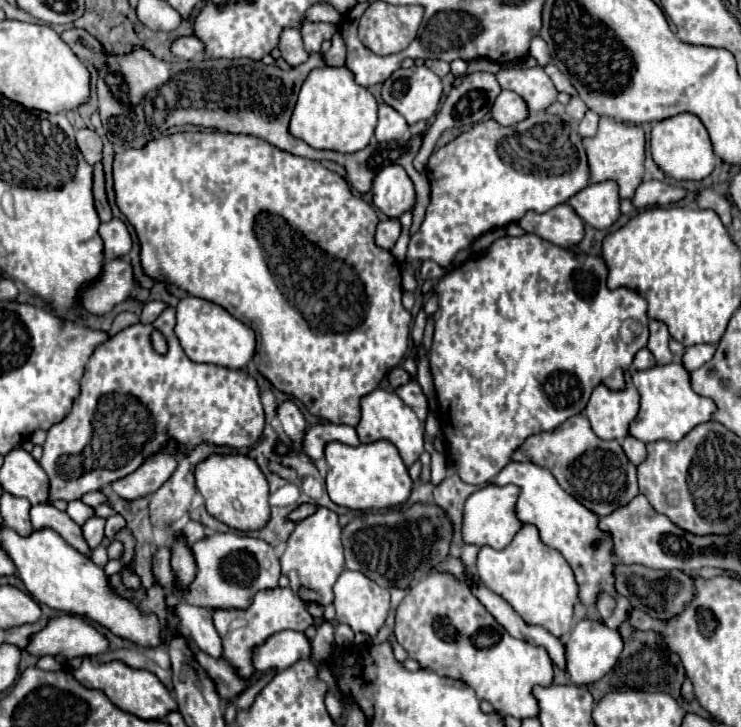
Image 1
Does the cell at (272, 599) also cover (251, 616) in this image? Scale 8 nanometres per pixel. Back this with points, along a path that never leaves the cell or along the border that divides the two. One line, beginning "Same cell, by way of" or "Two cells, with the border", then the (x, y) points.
Same cell, by way of (250, 614)

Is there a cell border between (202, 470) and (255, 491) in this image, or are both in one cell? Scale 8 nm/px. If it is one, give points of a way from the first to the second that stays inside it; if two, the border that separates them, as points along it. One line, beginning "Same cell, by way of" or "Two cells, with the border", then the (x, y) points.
Same cell, by way of (245, 481)

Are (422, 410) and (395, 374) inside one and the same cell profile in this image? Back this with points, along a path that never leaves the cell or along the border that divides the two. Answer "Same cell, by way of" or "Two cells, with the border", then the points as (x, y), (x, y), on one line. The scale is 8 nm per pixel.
Two cells, with the border (394, 390), (398, 389), (398, 387), (401, 387), (402, 385), (406, 385), (406, 383), (409, 383), (413, 378)

